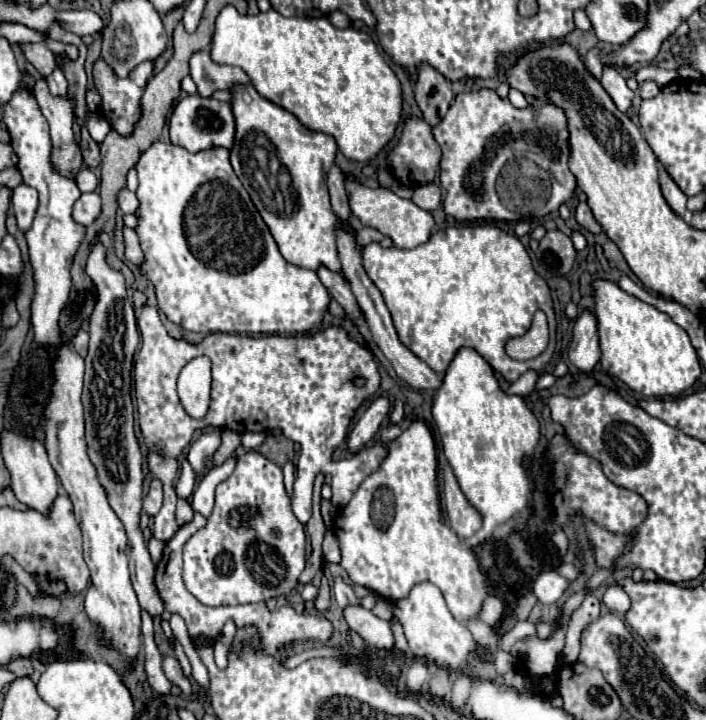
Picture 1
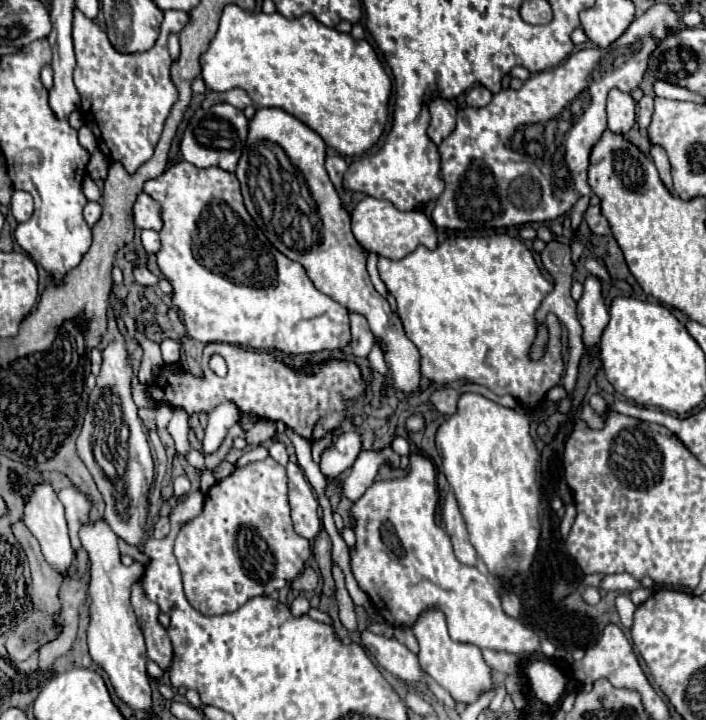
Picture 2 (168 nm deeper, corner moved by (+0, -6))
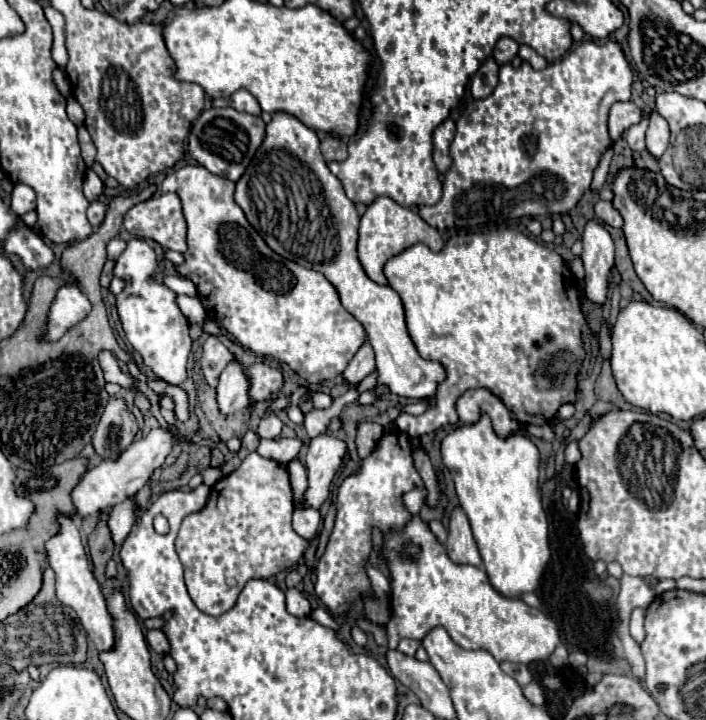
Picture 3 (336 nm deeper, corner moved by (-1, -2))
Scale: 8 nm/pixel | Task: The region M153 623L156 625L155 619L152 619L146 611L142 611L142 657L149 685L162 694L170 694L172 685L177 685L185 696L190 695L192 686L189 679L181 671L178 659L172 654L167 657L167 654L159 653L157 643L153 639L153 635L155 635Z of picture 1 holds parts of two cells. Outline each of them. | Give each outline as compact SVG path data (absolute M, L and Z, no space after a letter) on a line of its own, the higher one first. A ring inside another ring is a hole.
M142 611L142 657L144 658L145 674L152 689L158 693L170 694L172 684L163 673L162 656L164 653L159 653L157 643L153 639L153 635L155 635L153 623L156 625L155 619L152 619L146 611Z
M167 654L162 656L162 669L165 673L165 677L171 681L171 684L176 686L181 690L185 696L192 693L192 686L189 682L189 679L186 675L183 674L180 662L172 654L169 654L170 657L167 657Z

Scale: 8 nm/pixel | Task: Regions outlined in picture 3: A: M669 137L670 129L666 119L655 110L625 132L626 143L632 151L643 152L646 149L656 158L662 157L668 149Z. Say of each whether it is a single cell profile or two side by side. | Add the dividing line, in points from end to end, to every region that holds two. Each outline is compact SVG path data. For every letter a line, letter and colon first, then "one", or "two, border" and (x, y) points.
A: two, border (649, 116), (644, 133), (646, 148)

